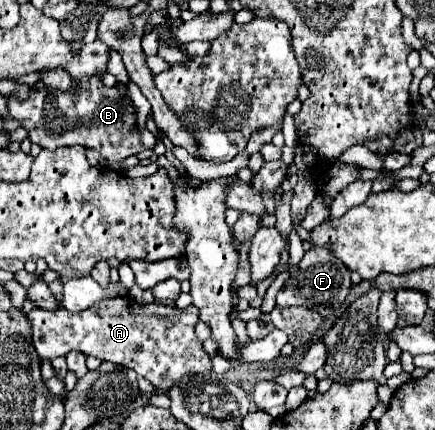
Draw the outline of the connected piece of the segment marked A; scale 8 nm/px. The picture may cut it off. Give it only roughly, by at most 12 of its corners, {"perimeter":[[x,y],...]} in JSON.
{"perimeter":[[106,299],[32,309],[40,359],[76,349],[162,393],[212,373],[198,311]]}

